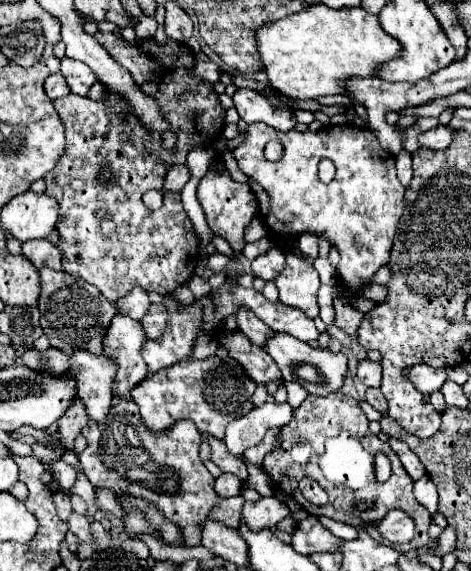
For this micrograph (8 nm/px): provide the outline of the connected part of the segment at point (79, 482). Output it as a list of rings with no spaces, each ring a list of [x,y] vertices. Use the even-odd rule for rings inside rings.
[[[80,464],[77,467],[76,481],[69,491],[73,494],[78,494],[85,502],[87,502],[87,517],[93,516],[96,513],[97,507],[95,507],[95,488],[85,476]]]

